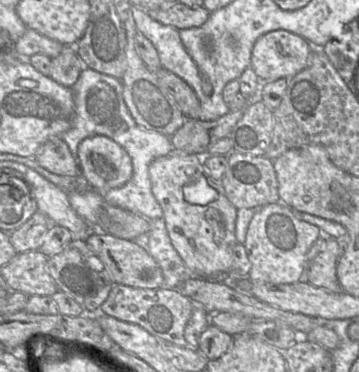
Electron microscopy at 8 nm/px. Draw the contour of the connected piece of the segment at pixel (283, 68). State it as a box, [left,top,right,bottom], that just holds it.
[250,30,311,82]

